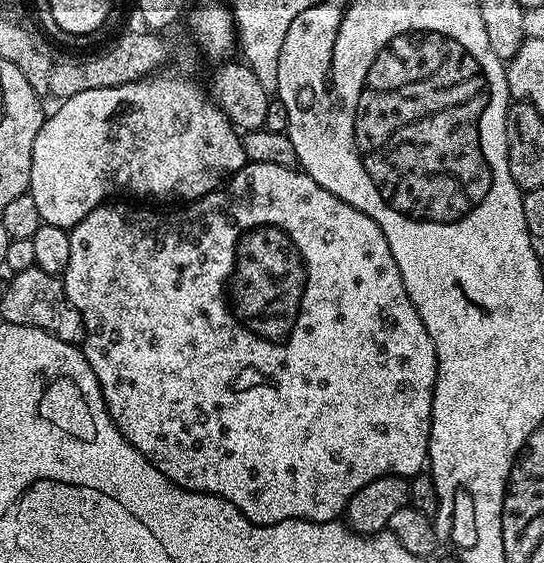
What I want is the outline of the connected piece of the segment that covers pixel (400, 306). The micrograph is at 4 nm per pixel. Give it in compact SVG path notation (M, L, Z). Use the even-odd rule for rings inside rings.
M246 162L245 167L232 176L220 189L209 191L201 198L177 205L174 211L152 211L152 206L137 205L141 207L128 207L125 201L106 201L100 207L91 209L83 221L76 223L69 231L71 241L71 261L67 261L67 269L63 276L65 292L75 305L75 309L81 315L83 328L83 350L95 377L101 386L101 392L105 398L105 404L109 415L113 418L113 424L123 433L123 437L147 461L151 461L159 470L166 475L172 483L186 487L189 491L204 491L206 495L217 495L226 499L235 509L239 509L253 523L260 527L266 527L279 521L288 519L306 519L312 523L332 523L344 512L345 507L363 489L363 485L371 485L384 475L399 475L402 477L414 477L426 470L429 462L429 434L431 433L431 409L433 408L433 394L435 393L435 381L437 380L437 358L435 357L435 345L431 341L431 333L423 325L423 321L417 312L417 306L407 295L407 285L403 285L403 277L399 273L399 265L395 265L395 257L391 257L391 245L387 245L387 237L383 237L383 229L367 217L359 209L347 205L335 193L327 193L323 185L311 181L311 177L300 169L284 167L283 165L263 165L262 163Z

